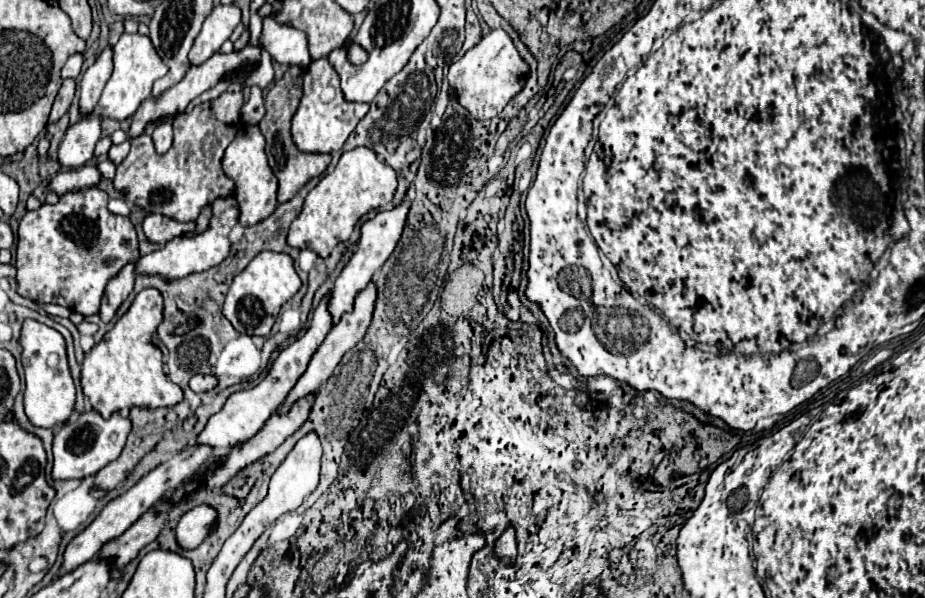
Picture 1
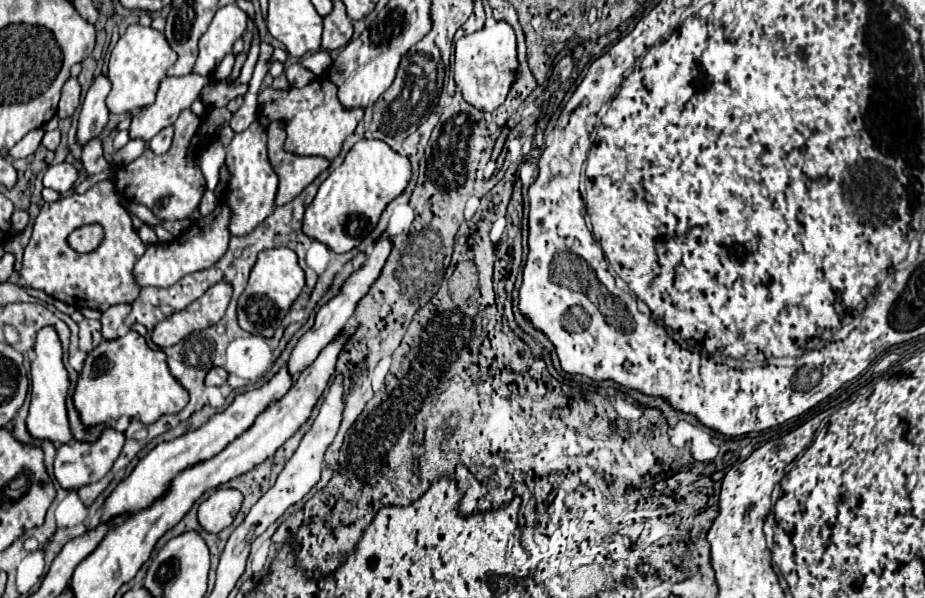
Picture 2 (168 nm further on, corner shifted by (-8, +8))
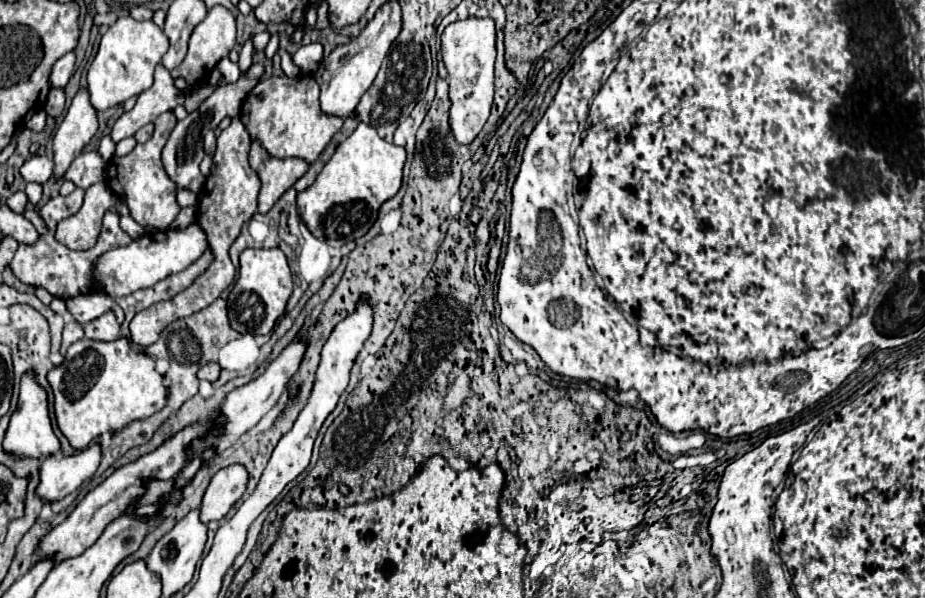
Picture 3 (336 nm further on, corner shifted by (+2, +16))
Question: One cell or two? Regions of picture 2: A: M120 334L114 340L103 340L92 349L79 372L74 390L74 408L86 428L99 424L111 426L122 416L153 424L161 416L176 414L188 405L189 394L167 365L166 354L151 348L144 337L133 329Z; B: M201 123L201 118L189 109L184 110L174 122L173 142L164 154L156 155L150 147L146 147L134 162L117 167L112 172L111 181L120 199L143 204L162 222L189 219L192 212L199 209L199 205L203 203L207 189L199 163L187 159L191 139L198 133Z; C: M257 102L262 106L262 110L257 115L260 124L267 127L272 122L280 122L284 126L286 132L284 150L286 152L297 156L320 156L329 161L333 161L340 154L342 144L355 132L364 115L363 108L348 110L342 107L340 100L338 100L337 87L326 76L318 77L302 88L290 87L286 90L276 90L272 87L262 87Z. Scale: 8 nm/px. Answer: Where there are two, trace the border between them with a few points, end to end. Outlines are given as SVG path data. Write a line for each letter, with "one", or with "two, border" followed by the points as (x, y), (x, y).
A: one
B: one
C: one

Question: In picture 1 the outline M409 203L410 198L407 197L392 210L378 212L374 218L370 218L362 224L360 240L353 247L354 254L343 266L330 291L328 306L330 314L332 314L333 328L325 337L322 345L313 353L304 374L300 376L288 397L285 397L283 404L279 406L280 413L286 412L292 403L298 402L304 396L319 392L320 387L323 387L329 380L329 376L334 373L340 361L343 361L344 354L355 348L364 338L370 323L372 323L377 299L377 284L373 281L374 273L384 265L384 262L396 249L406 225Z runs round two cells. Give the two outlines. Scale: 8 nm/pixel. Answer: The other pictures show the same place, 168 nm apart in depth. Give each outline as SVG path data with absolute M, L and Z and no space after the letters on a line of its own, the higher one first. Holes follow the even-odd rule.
M407 197L398 206L394 206L392 210L378 212L374 218L370 218L362 224L360 240L353 247L354 254L343 266L330 291L331 296L328 306L330 314L332 314L333 325L340 321L344 313L352 311L358 292L361 292L370 281L373 281L374 273L384 265L384 262L388 260L394 249L396 249L406 225L409 203L410 198Z
M370 281L370 283L356 295L352 311L346 312L341 316L340 321L338 321L336 325L333 325L332 330L330 330L330 333L325 337L322 345L313 353L308 363L308 368L305 369L304 374L297 380L296 385L293 385L292 391L289 392L288 397L285 397L283 404L279 406L278 411L280 411L280 413L283 414L286 412L292 403L298 402L298 400L304 396L319 392L320 387L323 387L325 382L329 380L329 376L334 373L340 361L343 361L344 354L352 350L352 348L355 348L355 346L360 343L360 340L364 338L370 323L372 323L376 299L377 284L375 281Z

